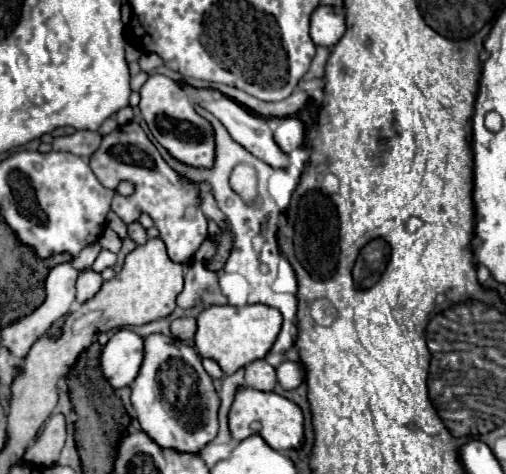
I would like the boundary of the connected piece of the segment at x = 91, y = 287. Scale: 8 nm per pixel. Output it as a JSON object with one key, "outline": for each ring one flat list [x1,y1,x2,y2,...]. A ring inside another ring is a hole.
{"outline":[[92,270,82,272,80,278,78,278,78,284,76,284,76,288,78,288,76,300,78,300,80,304,86,302,86,300,90,300,90,298,100,290,102,282,104,282,104,280,102,280,102,276,100,276,98,272,92,272]]}

